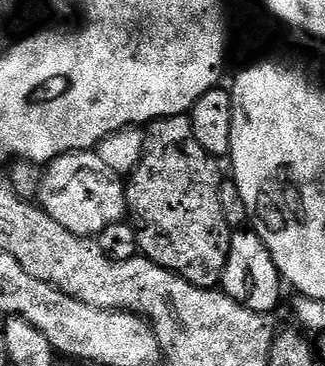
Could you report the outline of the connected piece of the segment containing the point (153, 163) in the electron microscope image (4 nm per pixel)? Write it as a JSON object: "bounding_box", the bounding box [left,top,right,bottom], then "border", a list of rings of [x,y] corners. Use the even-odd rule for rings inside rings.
{"bounding_box":[127,114,233,289],"border":[[[186,114],[168,115],[166,119],[157,119],[150,124],[147,131],[147,144],[143,150],[141,161],[135,167],[129,176],[129,186],[127,196],[129,202],[129,211],[133,216],[133,226],[139,232],[139,249],[146,258],[152,259],[153,262],[159,263],[166,271],[173,271],[176,275],[180,275],[183,279],[188,279],[193,285],[215,289],[223,282],[223,274],[227,268],[229,261],[229,253],[231,252],[231,236],[233,234],[232,224],[227,221],[227,214],[223,208],[223,192],[225,184],[219,176],[220,160],[216,156],[210,155],[201,145],[201,141],[197,141],[197,133],[193,129],[190,118]]]}

